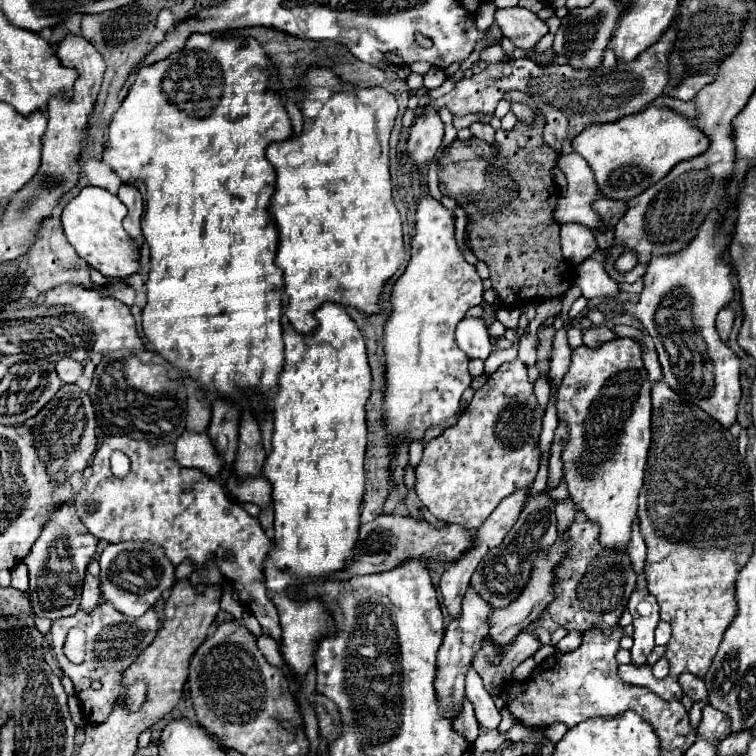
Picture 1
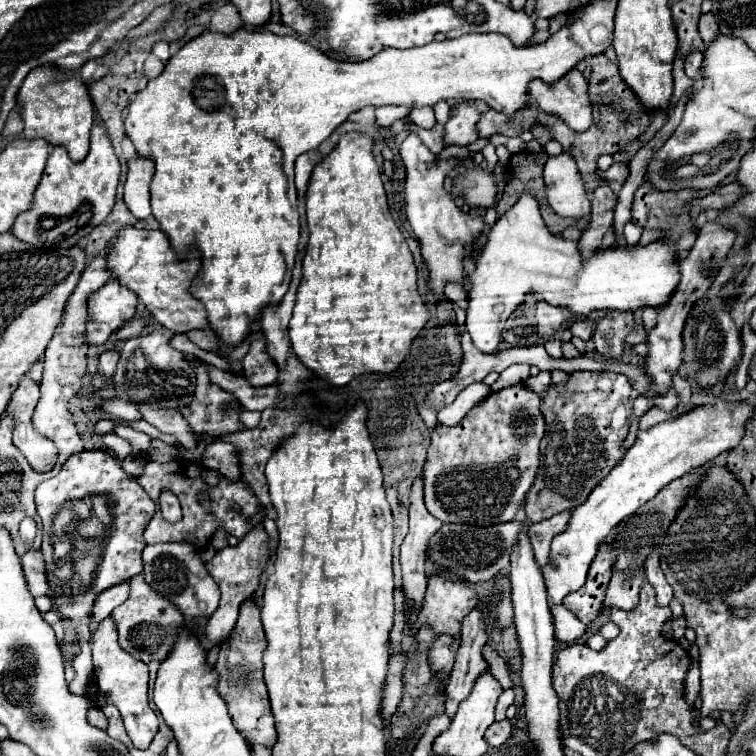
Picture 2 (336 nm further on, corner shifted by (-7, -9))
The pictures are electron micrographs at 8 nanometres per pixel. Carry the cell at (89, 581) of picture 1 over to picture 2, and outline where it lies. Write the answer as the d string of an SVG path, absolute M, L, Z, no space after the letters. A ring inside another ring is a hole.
M112 616L104 618L92 638L92 658L94 658L94 672L96 682L102 694L106 694L108 704L114 704L120 710L120 716L124 720L124 728L134 742L136 748L144 750L152 742L156 730L158 730L158 718L154 710L148 706L148 666L130 654L126 654L118 646L118 634Z

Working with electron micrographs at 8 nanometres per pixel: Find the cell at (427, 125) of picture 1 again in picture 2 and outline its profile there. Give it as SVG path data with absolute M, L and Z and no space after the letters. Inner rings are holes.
M466 102L456 104L450 110L450 118L444 124L444 146L462 146L468 148L472 142L478 140L476 134L476 122L478 122L480 112Z

